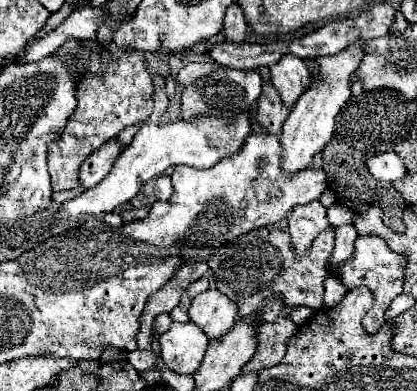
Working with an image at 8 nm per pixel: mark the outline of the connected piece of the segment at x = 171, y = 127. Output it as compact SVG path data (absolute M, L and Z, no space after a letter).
M245 110L235 120L227 118L209 118L209 116L195 116L193 120L179 118L169 124L143 124L141 130L135 134L133 142L121 152L113 170L105 180L101 180L95 188L89 188L81 196L63 204L63 212L59 218L79 218L79 216L97 216L113 212L113 208L129 202L151 178L163 174L169 166L187 164L193 168L211 168L221 158L231 156L237 148L241 148L243 140L251 134L251 112Z

